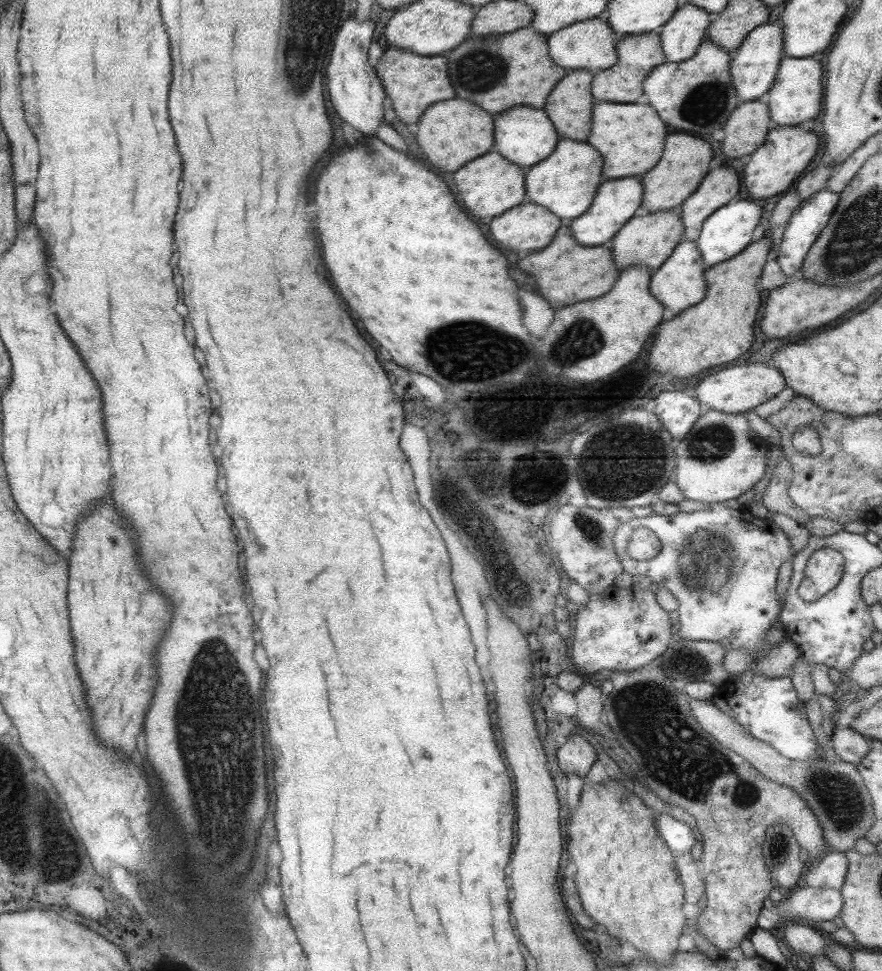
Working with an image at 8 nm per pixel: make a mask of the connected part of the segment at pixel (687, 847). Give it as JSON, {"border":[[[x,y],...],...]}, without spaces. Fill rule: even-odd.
{"border":[[[657,813],[656,828],[676,856],[690,852],[696,844],[693,829],[684,820],[677,820],[670,813]]]}

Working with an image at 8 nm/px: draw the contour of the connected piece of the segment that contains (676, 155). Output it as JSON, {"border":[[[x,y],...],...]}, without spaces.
{"border":[[[670,134],[662,160],[656,168],[644,174],[642,184],[644,196],[641,212],[658,212],[680,208],[684,201],[696,192],[702,179],[710,172],[710,160],[714,158],[712,145],[702,138],[690,134]]]}

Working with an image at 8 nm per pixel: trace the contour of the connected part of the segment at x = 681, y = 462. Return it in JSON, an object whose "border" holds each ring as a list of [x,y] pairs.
{"border":[[[705,409],[676,448],[675,482],[690,500],[712,504],[737,499],[764,478],[770,449],[769,442],[752,430],[746,413],[726,414]]]}

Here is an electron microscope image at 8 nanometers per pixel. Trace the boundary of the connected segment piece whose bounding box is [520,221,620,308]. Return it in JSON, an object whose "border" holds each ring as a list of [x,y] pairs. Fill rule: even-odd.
{"border":[[[569,221],[558,229],[550,246],[520,260],[520,268],[534,276],[538,292],[556,308],[604,296],[616,284],[617,269],[610,245],[586,246],[574,238]]]}

